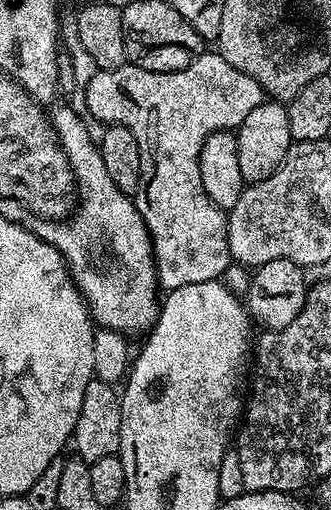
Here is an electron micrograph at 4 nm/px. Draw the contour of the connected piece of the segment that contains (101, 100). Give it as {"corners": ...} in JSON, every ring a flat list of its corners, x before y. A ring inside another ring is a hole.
{"corners":[[203,52,188,68,172,72,152,72,133,64,123,64,115,70,98,70,84,84,86,106,102,124,123,126,136,136,140,148,142,184,138,215,144,220,150,241,154,244,154,267,158,269,158,284,163,291,184,288,184,284,217,282,232,265,228,248,227,211,208,200,204,184,200,184,200,148,208,136,217,130,233,131,264,101,260,84,252,76,244,76,217,52]]}

